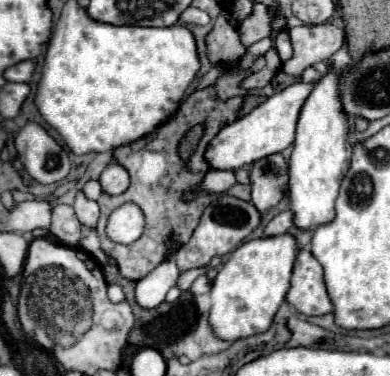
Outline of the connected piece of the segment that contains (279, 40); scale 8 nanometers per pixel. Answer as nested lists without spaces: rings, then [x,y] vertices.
[[[287,32],[277,34],[277,38],[275,38],[275,48],[277,48],[277,52],[279,52],[281,58],[291,58],[291,56],[293,56],[291,42],[289,42],[289,34],[287,34]]]

